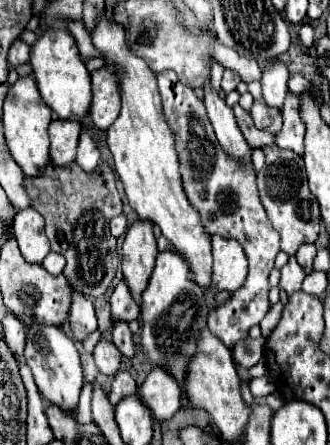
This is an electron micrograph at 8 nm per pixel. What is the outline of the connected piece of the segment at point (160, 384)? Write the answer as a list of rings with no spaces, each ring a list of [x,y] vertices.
[[[154,368],[144,386],[140,388],[140,398],[156,414],[158,420],[168,420],[180,410],[182,390],[176,378],[166,368]]]

